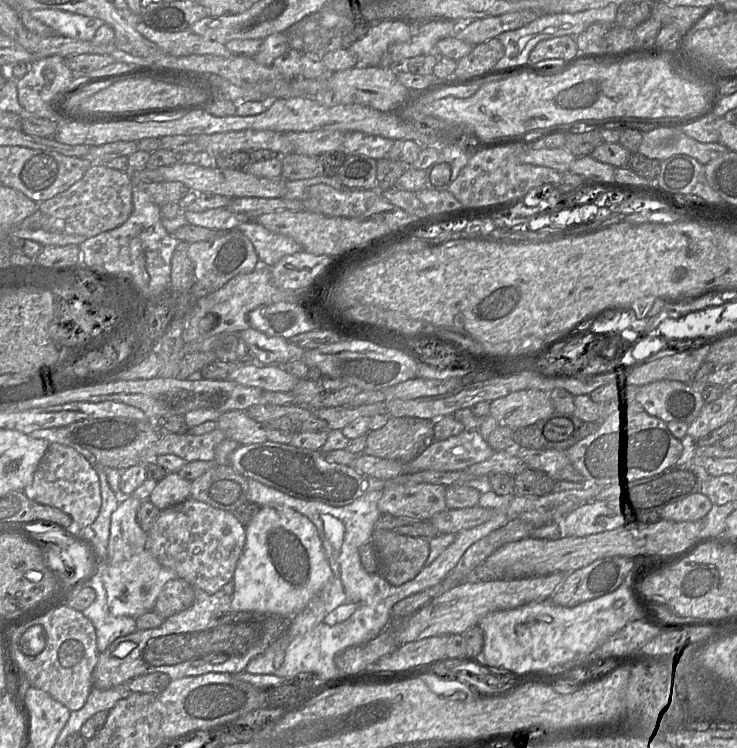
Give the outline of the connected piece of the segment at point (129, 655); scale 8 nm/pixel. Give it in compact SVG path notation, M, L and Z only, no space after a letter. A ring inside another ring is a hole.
M195 588L195 600L192 606L164 620L157 628L136 630L134 633L114 640L105 651L99 653L98 662L93 670L93 687L110 689L129 682L131 679L153 672L162 672L179 679L200 676L207 673L223 673L235 675L245 671L248 663L281 637L294 616L235 611L231 607L231 596L223 590L214 594Z

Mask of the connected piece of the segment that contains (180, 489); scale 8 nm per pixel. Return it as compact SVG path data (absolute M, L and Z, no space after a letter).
M168 473L158 481L148 500L161 511L179 504L190 498L191 482L177 473Z

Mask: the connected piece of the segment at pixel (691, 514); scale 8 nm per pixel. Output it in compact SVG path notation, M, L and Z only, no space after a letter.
M697 492L666 503L660 509L660 519L675 522L702 520L712 506L713 504L707 496Z

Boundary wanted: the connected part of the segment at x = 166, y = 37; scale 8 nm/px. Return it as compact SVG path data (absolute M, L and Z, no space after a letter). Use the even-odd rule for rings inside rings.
M142 21L136 24L136 30L143 37L155 43L165 53L176 56L215 55L230 57L232 54L225 44L199 36L190 29L178 32L164 32L147 26Z

